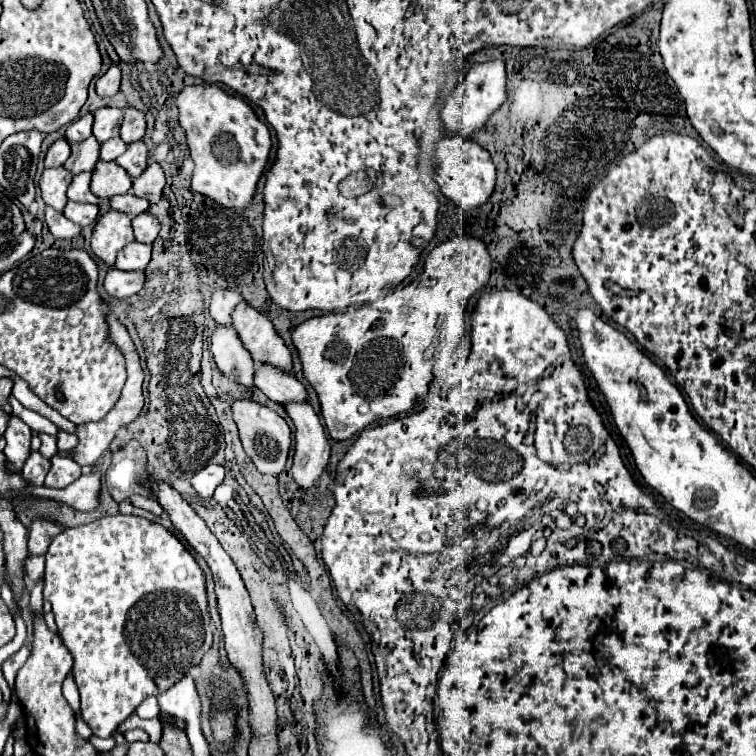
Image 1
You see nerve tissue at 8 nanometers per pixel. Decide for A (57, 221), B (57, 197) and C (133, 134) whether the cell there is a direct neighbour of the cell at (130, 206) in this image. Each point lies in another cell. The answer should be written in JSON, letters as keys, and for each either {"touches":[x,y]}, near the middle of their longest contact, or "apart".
{"A":"apart","B":"apart","C":"apart"}

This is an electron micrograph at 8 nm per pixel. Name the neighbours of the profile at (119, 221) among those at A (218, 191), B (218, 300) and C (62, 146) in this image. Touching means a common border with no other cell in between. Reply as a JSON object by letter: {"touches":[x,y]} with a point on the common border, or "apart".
{"A":"apart","B":"apart","C":"apart"}

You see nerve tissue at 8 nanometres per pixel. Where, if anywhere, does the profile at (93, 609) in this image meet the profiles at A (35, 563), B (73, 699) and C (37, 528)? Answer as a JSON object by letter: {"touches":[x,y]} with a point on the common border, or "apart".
{"A":{"touches":[44,566]},"B":{"touches":[77,689]},"C":{"touches":[53,538]}}

